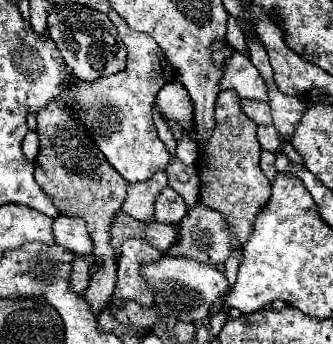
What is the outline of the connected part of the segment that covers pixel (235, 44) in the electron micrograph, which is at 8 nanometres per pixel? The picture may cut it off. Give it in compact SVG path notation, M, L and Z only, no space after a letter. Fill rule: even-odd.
M232 16L228 18L226 42L228 42L234 50L238 50L238 52L242 52L242 54L246 54L246 56L248 56L248 48L246 48L246 42L244 42L244 32L242 32L242 28L240 28L238 20L236 20L236 18L232 18Z

